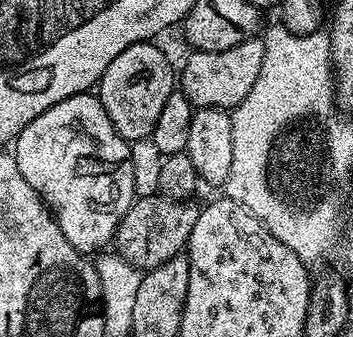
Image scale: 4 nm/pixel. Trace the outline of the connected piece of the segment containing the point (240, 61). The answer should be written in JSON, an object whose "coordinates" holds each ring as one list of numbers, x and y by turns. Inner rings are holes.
{"coordinates":[[252,38,220,52,190,53,192,56,181,68,181,91,191,99,195,108,226,108,234,110,246,98,249,90,261,74,261,62,265,62,265,44,262,39]]}

